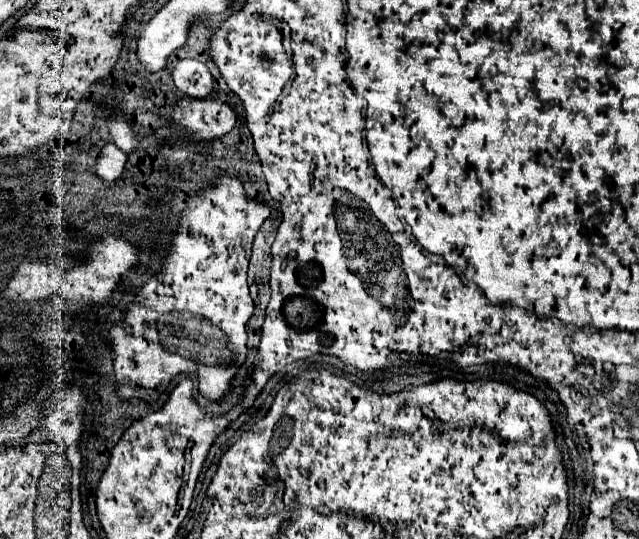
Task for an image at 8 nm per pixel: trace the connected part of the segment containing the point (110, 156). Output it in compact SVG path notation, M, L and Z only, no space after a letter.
M106 143L100 153L98 163L94 165L94 171L96 171L96 175L100 175L106 181L114 181L122 175L124 163L126 163L126 153L120 151L116 145Z

